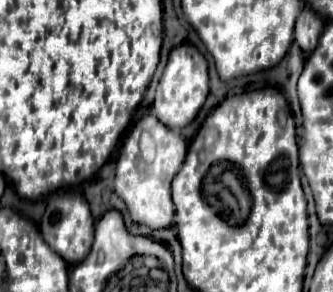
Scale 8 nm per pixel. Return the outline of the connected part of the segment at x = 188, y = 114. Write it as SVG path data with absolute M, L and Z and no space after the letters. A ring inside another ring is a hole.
M183 42L179 46L175 46L169 54L169 62L165 66L161 82L157 84L155 102L153 102L155 116L167 128L179 130L179 128L187 126L197 116L197 112L201 110L207 94L209 94L209 74L207 74L205 56L191 42Z

